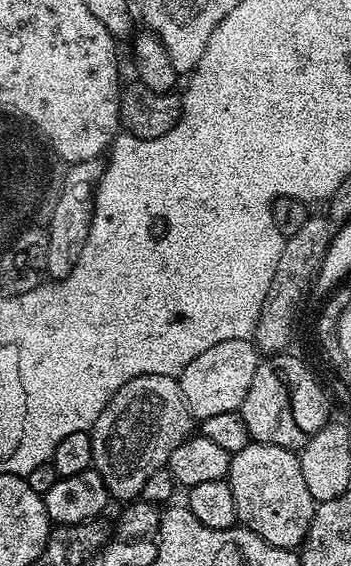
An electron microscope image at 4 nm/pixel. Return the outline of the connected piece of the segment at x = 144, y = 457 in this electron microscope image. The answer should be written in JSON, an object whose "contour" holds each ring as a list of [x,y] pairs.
{"contour":[[[144,374],[132,378],[108,402],[107,408],[100,413],[93,425],[92,436],[92,467],[99,472],[103,482],[107,484],[112,499],[129,502],[136,499],[146,484],[148,477],[156,470],[164,469],[169,462],[171,453],[192,433],[193,417],[183,399],[182,386],[177,378]]]}

